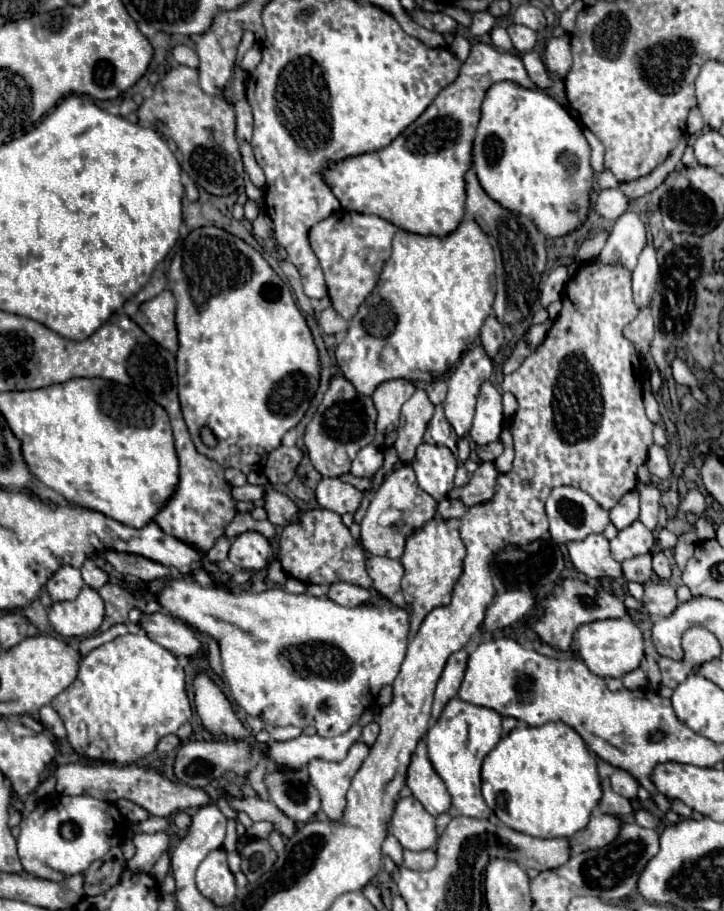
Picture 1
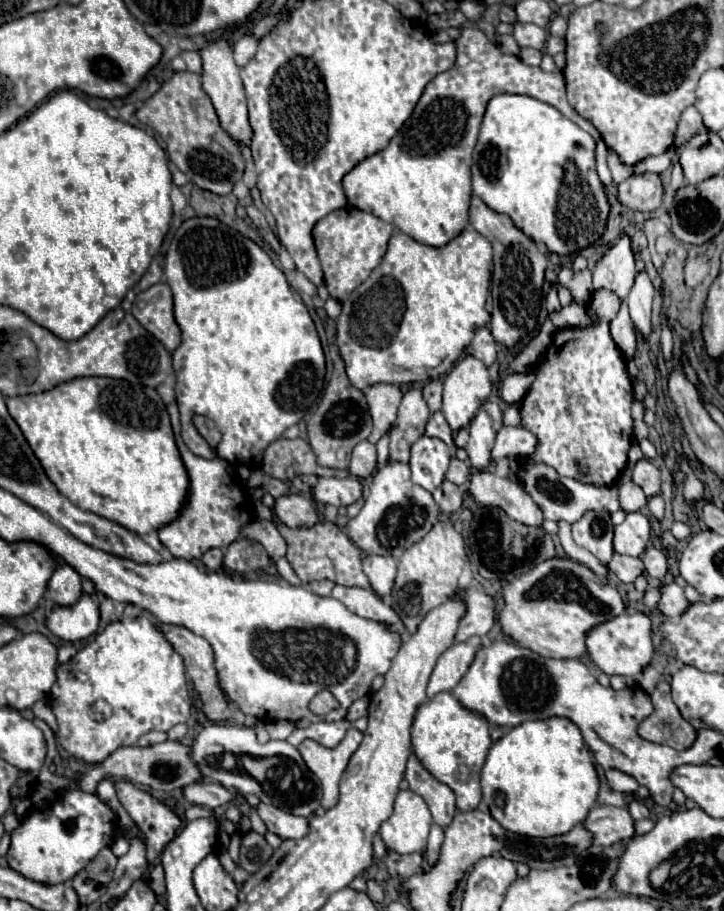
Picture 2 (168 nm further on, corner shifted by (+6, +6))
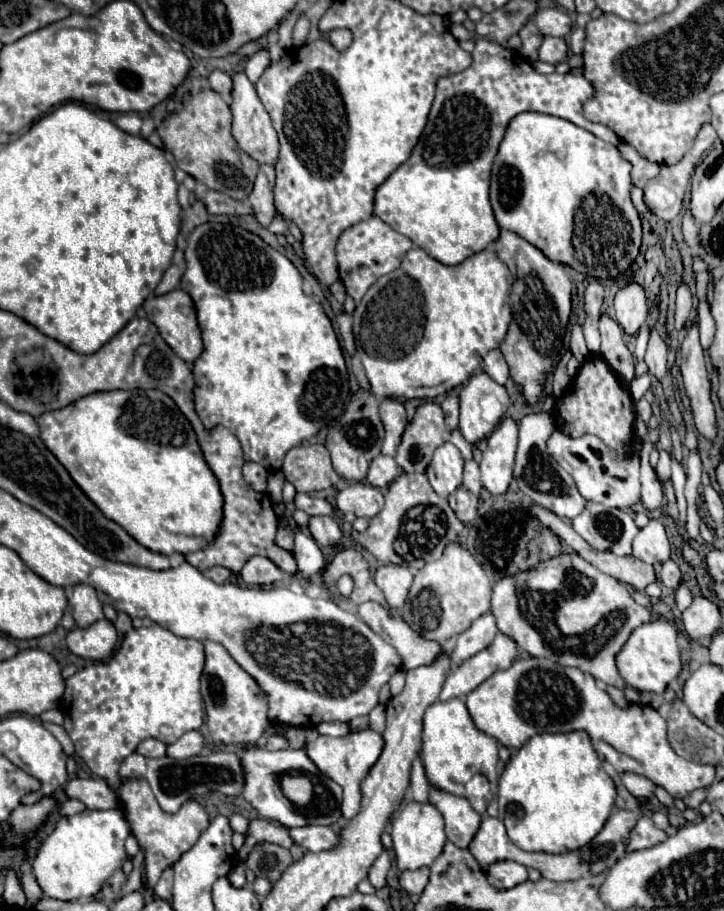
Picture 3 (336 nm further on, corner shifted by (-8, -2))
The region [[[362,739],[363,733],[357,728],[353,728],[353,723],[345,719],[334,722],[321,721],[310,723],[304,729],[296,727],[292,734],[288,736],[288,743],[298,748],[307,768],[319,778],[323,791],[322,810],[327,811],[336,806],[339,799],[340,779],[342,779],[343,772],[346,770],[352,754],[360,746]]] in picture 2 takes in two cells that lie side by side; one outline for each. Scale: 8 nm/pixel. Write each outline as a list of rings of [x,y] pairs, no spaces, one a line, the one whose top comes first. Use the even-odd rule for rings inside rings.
[[[337,720],[334,722],[316,722],[310,723],[308,727],[297,728],[288,736],[288,743],[297,747],[304,739],[315,740],[318,744],[326,746],[326,748],[334,748],[336,744],[342,741],[344,735],[349,728],[353,727],[353,723],[348,720]]]
[[[349,728],[334,748],[326,748],[315,740],[304,739],[297,746],[302,759],[310,771],[319,778],[323,798],[321,808],[324,811],[336,806],[339,799],[339,782],[349,764],[352,754],[356,752],[363,739],[363,733],[357,728]]]

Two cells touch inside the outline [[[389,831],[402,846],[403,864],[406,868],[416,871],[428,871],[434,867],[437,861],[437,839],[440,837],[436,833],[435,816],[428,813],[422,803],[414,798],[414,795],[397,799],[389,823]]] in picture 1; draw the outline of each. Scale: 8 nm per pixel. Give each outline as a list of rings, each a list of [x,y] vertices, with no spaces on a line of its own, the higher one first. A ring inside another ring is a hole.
[[[414,795],[397,799],[389,823],[389,831],[392,832],[393,837],[396,837],[397,842],[400,842],[402,849],[413,851],[436,849],[437,839],[440,837],[436,833],[435,816],[428,813],[422,803],[414,798]]]
[[[403,849],[403,864],[409,870],[428,871],[437,861],[436,849],[413,851]]]

